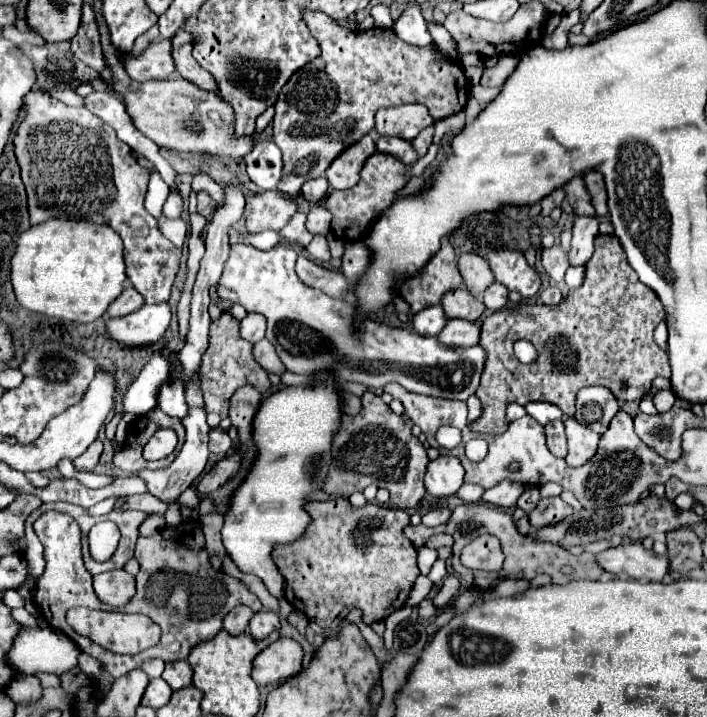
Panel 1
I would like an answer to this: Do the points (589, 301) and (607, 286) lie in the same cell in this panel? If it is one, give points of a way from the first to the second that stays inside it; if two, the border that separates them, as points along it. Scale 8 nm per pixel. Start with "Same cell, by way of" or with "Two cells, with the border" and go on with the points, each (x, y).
Same cell, by way of (596, 294)

